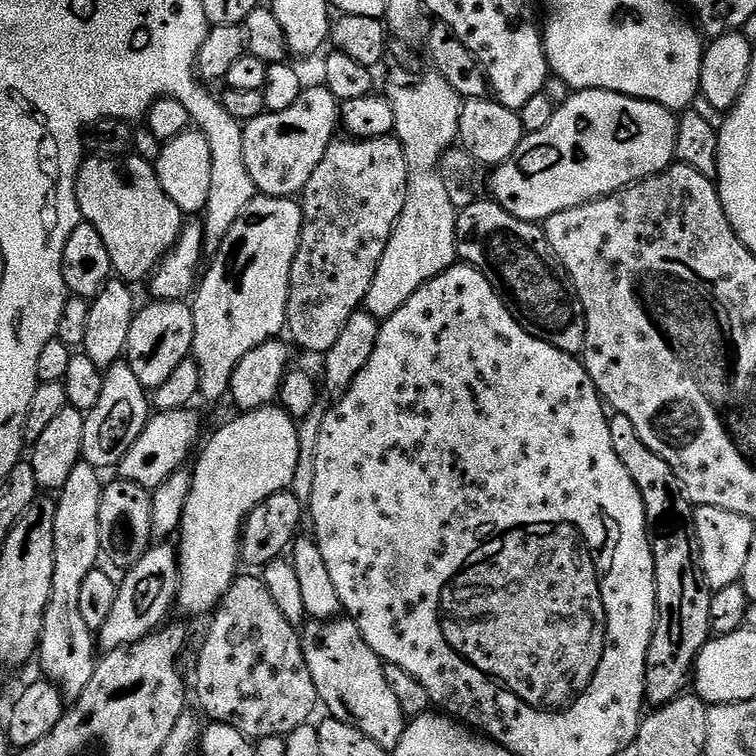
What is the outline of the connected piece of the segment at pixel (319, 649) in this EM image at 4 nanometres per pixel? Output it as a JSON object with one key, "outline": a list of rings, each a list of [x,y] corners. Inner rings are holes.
{"outline":[[[351,618],[309,619],[300,632],[300,645],[319,703],[328,707],[327,715],[333,720],[351,721],[366,738],[385,750],[396,748],[406,727],[406,717],[394,690],[390,690],[390,682],[386,682],[384,661],[370,650],[356,623]]]}

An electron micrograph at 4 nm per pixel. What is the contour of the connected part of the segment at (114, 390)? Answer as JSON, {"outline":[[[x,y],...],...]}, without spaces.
{"outline":[[[126,362],[112,365],[104,372],[102,398],[98,398],[98,406],[90,410],[84,418],[84,433],[82,434],[83,463],[94,466],[97,470],[115,469],[120,459],[134,446],[138,434],[147,426],[150,419],[150,396],[134,378],[134,370]]]}

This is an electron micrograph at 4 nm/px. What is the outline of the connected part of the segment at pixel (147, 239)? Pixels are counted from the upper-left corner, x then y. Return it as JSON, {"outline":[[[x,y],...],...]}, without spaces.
{"outline":[[[129,154],[119,160],[85,159],[76,179],[76,197],[83,223],[98,230],[102,242],[106,242],[106,254],[110,254],[113,273],[132,286],[136,286],[139,280],[147,281],[155,273],[161,260],[180,239],[180,229],[186,223],[185,213],[180,212],[178,206],[170,202],[166,190],[162,190],[155,167],[136,155]]]}

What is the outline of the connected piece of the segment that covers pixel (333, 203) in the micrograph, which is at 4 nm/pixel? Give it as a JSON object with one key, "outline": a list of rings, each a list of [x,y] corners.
{"outline":[[[395,135],[379,136],[362,140],[359,138],[337,139],[326,150],[318,170],[310,174],[302,193],[304,225],[300,235],[298,254],[290,270],[290,290],[288,291],[287,335],[292,335],[291,343],[304,352],[323,354],[338,342],[346,322],[363,305],[368,297],[374,274],[382,262],[382,254],[396,229],[402,206],[410,187],[410,173],[404,147]]]}

